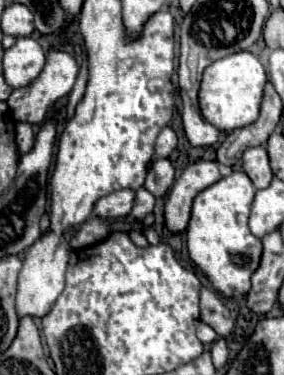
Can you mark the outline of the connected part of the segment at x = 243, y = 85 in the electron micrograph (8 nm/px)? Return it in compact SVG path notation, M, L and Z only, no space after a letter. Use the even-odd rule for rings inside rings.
M239 51L227 55L219 61L213 61L203 71L199 103L203 117L221 131L233 131L239 127L247 127L255 123L259 117L259 107L263 101L263 89L267 83L267 73L257 55L249 51Z

